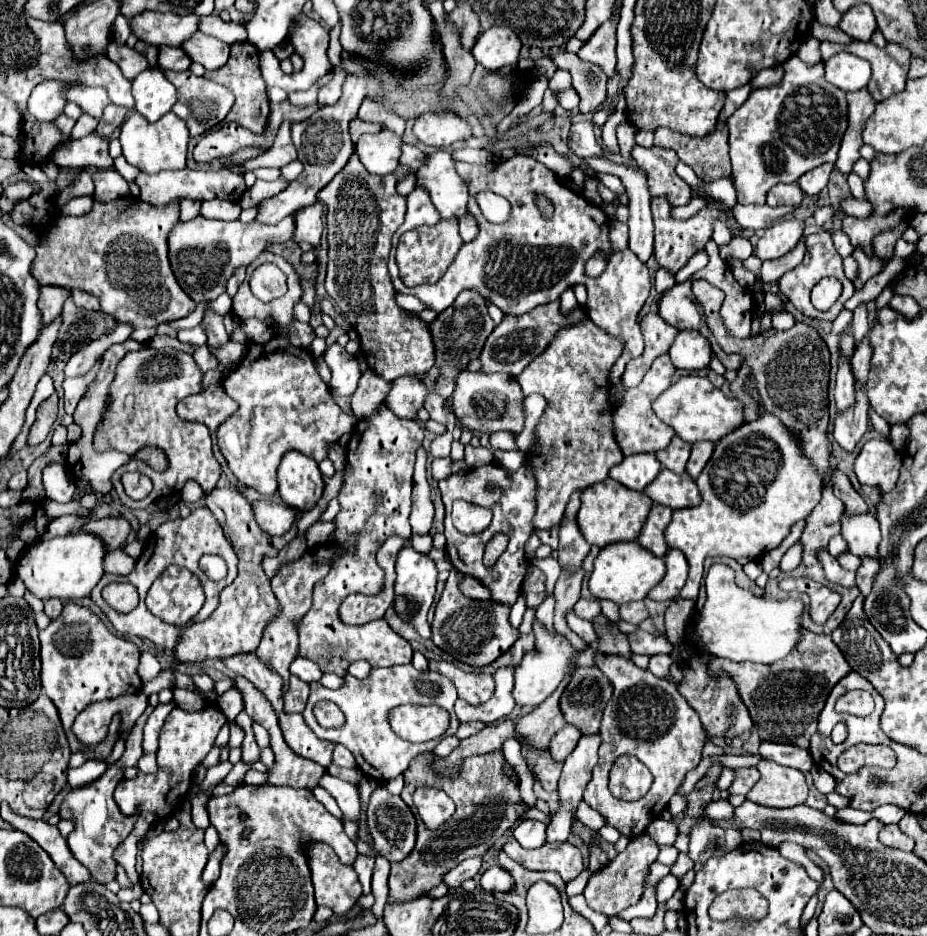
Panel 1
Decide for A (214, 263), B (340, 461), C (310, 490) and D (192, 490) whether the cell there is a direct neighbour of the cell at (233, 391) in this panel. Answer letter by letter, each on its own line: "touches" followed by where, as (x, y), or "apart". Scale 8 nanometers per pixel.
A: touches (256, 258)
B: touches (329, 447)
C: touches (283, 456)
D: apart

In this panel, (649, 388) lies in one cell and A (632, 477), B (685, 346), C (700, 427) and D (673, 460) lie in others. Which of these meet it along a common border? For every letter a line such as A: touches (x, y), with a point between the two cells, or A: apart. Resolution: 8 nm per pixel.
A: touches (639, 453)
B: touches (671, 361)
C: touches (659, 417)
D: touches (667, 446)

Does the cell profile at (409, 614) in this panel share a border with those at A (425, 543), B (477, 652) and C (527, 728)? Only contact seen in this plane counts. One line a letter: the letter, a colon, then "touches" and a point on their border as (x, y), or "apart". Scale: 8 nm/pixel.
A: touches (418, 551)
B: touches (431, 631)
C: apart

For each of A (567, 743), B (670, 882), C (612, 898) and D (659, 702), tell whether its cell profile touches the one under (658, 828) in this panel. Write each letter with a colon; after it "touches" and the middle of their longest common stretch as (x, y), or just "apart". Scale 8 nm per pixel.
A: apart
B: apart
C: touches (652, 838)
D: touches (650, 822)

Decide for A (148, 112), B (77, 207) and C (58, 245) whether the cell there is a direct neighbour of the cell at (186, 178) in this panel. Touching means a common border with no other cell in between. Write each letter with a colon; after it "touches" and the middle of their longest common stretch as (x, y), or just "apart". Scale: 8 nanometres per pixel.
A: apart
B: apart
C: touches (154, 205)

